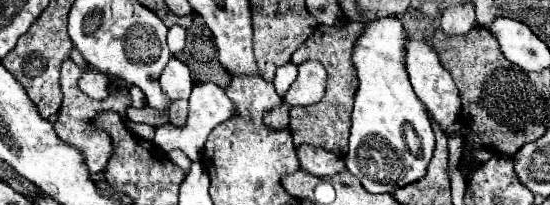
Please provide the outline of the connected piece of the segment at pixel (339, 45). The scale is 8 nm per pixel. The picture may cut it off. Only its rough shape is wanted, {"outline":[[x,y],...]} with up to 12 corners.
{"outline":[[361,22],[317,26],[291,62],[327,70],[321,102],[289,110],[295,148],[345,156]]}

